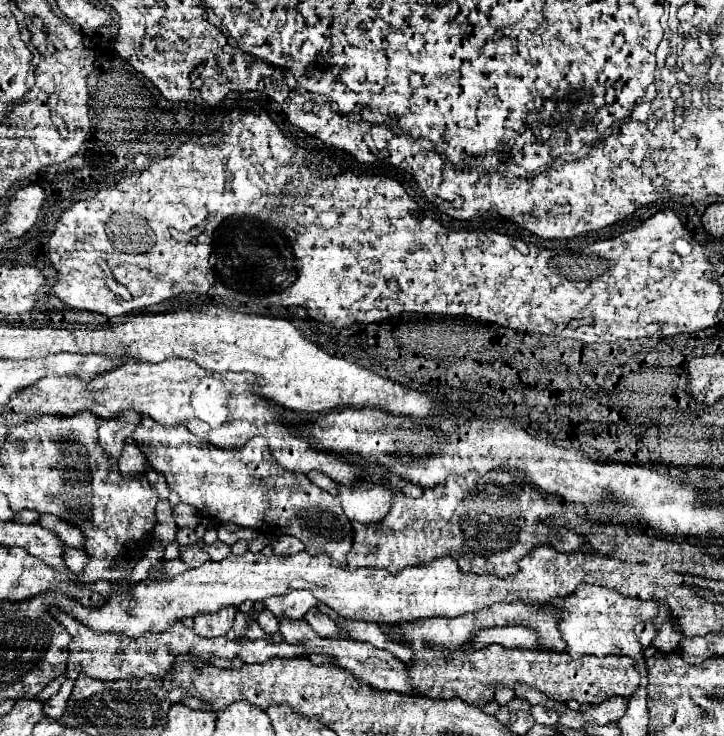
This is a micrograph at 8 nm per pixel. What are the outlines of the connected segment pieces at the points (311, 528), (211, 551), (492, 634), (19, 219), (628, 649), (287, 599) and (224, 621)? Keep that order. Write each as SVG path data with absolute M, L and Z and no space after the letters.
M148 416L142 418L142 424L134 430L134 440L146 460L154 466L154 470L162 472L168 488L180 496L180 502L194 506L204 518L232 522L240 528L252 528L264 534L290 534L302 540L308 548L308 554L316 556L326 552L332 558L334 566L346 566L346 554L352 548L352 524L344 516L340 500L318 486L314 486L306 474L290 472L280 468L274 458L268 454L266 440L248 440L242 448L236 450L220 450L209 442L192 436L184 426L162 426L150 420Z
M198 540L198 542L188 544L188 546L198 546L200 550L204 550L210 556L210 560L224 560L228 556L228 552L230 552L230 546L220 542L220 540L216 540L214 544L204 544L202 540Z
M506 626L506 628L492 628L492 630L480 630L472 642L470 648L484 648L486 644L500 644L504 648L540 648L536 634L522 626Z
M30 184L22 190L18 190L8 206L8 218L6 218L6 230L12 234L12 238L24 236L38 220L38 214L46 202L46 192L42 186Z
M580 584L570 598L554 600L552 606L564 610L560 618L560 632L566 642L566 650L572 658L580 658L582 654L608 656L608 654L626 654L636 662L644 660L644 652L640 640L636 636L636 626L646 620L658 622L658 602L640 602L622 596L616 590L596 586L596 584Z
M294 590L286 596L274 596L266 600L266 608L276 616L278 622L282 620L302 620L310 608L318 602L306 590Z
M222 608L214 616L199 614L194 617L193 630L197 635L202 636L202 638L224 636L224 634L228 634L232 630L236 612L238 612L238 608Z

